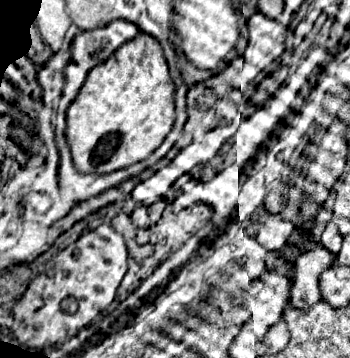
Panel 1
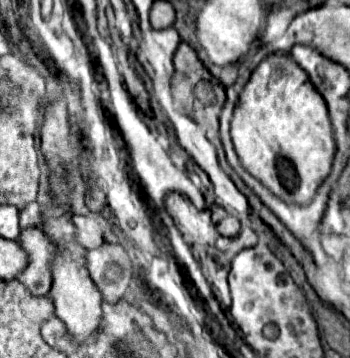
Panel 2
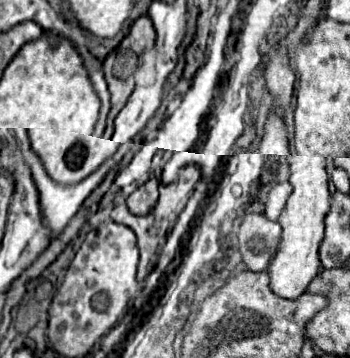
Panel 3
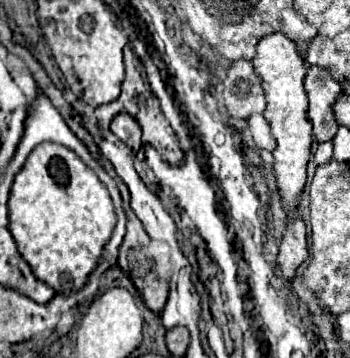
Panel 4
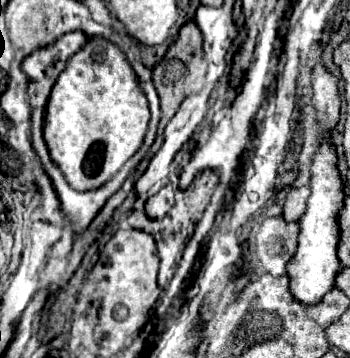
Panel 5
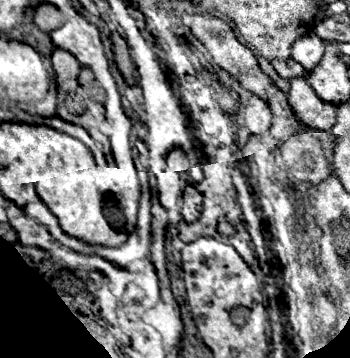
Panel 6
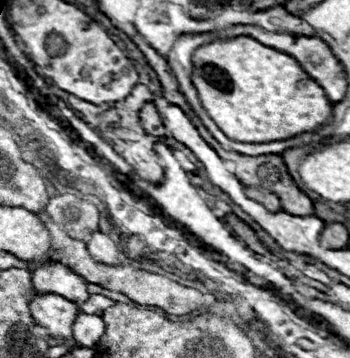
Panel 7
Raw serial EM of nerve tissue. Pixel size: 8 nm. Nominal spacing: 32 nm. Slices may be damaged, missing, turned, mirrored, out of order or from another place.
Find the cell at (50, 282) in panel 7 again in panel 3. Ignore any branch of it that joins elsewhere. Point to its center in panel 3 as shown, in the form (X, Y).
(341, 242)

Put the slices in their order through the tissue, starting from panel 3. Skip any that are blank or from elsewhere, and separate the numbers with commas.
3, 4, 5, 2, 1, 6, 7

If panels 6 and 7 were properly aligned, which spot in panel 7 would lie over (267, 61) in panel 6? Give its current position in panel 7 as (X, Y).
(120, 302)

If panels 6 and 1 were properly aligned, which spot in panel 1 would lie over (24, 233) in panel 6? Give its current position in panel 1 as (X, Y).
(50, 74)

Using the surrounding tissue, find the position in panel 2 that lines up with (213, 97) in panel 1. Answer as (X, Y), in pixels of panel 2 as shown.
(199, 88)

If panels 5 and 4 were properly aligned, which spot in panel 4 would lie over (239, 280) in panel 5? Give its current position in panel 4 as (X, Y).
(204, 54)

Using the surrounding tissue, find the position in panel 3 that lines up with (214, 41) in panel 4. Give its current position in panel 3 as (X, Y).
(227, 289)

